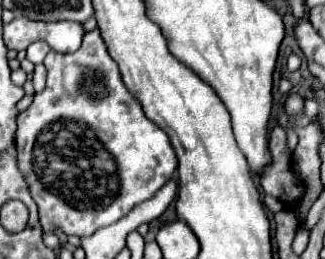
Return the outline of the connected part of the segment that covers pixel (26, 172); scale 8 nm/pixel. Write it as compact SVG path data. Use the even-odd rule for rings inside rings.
M98 29L86 33L82 47L70 55L48 53L44 65L48 71L44 91L34 93L30 107L18 115L18 169L28 181L44 231L60 227L66 235L92 235L96 229L116 223L134 205L152 199L176 171L176 155L168 135L146 119L140 103L124 87Z

